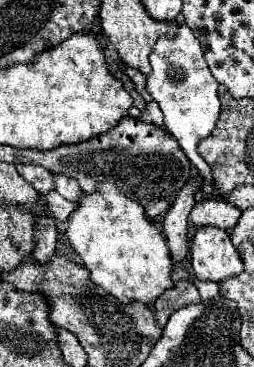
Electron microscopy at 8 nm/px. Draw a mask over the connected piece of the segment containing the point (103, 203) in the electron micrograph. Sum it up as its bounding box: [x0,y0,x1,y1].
[67,184,173,304]

